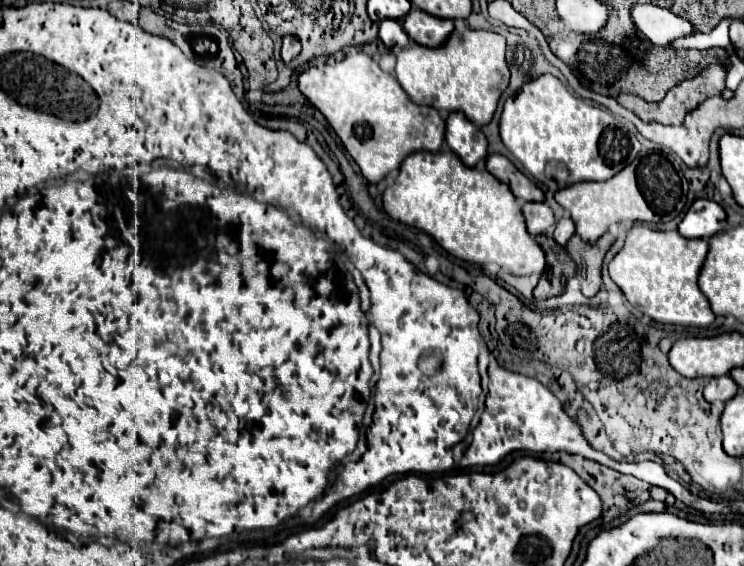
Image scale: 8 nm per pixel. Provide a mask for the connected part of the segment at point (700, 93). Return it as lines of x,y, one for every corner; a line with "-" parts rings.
712,64
708,66
706,70
702,70
696,78
686,80
686,82
680,82
678,86
674,86
674,88
666,94
666,98
660,100
660,102
650,104
650,102
642,100
642,98
638,98
638,96
634,96
634,94
620,94
616,100
618,100
624,108
628,108
628,110
632,110
634,114
638,114
644,122
680,124
680,122
684,120
684,116
686,116
690,110
694,110
698,104
702,104
706,98
710,98
710,96
722,96
724,88
726,88
726,70
724,70
722,64

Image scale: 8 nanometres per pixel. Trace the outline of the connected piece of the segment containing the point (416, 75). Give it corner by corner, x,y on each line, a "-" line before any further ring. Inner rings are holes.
454,30
444,44
438,48
428,48
420,44
408,44
398,52
398,64
396,64
396,80
406,90
406,94
416,102
424,106
434,106
436,110
444,112
464,112
472,122
476,124
488,124
492,120
492,114
496,110
500,94
506,90
510,72
506,66
506,40
504,36
496,32
486,30

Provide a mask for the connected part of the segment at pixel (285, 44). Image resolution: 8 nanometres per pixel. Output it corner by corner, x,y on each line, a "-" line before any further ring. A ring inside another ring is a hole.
296,36
282,38
282,60
288,64
300,54
300,40

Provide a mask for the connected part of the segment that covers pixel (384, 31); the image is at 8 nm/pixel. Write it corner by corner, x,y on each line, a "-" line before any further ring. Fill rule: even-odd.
382,20
380,22
380,40
388,48
402,48
408,44
408,36
398,20

